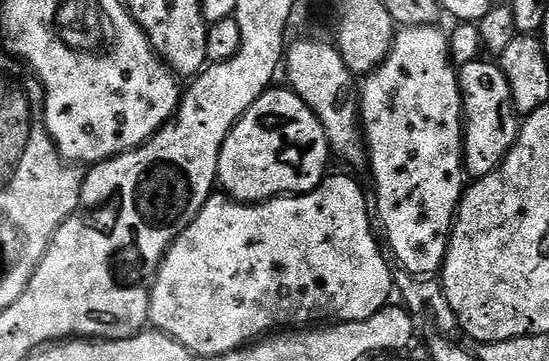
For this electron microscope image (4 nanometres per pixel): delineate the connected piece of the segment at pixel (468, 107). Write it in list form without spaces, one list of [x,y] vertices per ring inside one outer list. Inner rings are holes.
[[[480,57],[462,64],[458,72],[459,88],[463,94],[463,169],[472,180],[477,180],[493,173],[501,166],[503,158],[511,152],[519,136],[521,116],[515,109],[509,81],[505,81],[505,73],[499,68],[498,62]]]

